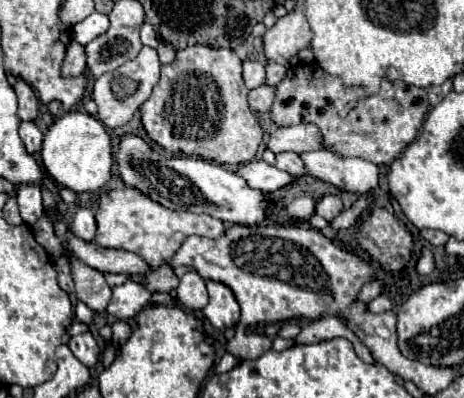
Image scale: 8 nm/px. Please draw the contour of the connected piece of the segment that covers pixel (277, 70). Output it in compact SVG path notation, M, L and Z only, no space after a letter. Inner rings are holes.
M268 61L268 65L266 65L266 83L268 83L268 85L278 85L278 83L284 79L286 71L288 71L288 69L286 69L284 65L274 63L274 61Z

